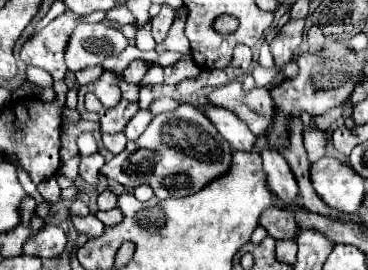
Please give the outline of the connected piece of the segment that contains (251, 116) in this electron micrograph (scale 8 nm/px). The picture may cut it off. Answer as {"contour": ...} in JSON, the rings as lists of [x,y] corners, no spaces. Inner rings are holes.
{"contour":[[[231,82],[227,86],[211,90],[207,100],[213,106],[221,106],[235,112],[255,136],[263,136],[271,126],[273,100],[267,88],[255,88],[251,92],[245,92],[241,82]]]}

